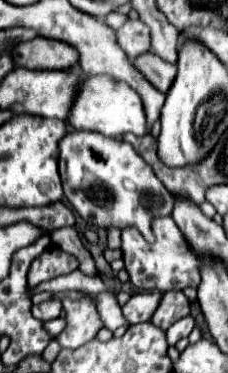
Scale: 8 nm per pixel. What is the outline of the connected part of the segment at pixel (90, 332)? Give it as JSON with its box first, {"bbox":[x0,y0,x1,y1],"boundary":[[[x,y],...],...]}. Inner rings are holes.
{"bbox":[57,295,103,349],"boundary":[[[85,295],[85,297],[79,297],[77,301],[71,297],[65,297],[61,302],[67,319],[65,331],[57,337],[61,347],[77,349],[93,341],[99,329],[103,329],[103,321],[99,317],[95,301],[89,295]]]}

